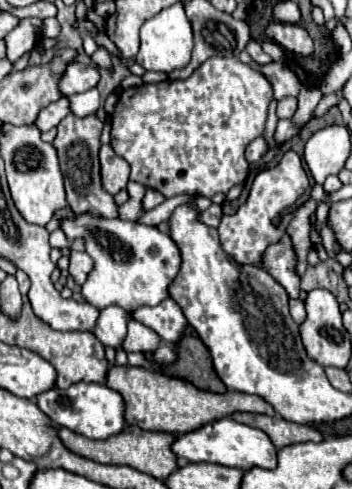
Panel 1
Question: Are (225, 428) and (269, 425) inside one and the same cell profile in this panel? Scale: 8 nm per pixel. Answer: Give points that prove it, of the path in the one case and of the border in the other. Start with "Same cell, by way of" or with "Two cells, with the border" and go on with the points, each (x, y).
Two cells, with the border (231, 418), (234, 421), (238, 421), (238, 423), (244, 423), (244, 425), (264, 431), (279, 450)

